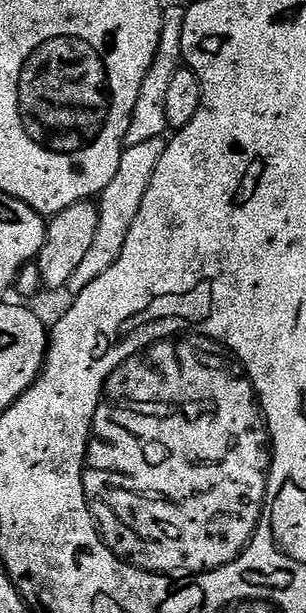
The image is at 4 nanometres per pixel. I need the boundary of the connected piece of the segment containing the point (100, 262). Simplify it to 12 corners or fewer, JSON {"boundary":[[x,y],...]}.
{"boundary":[[168,138],[124,147],[94,244],[66,287],[81,294],[122,256]]}

